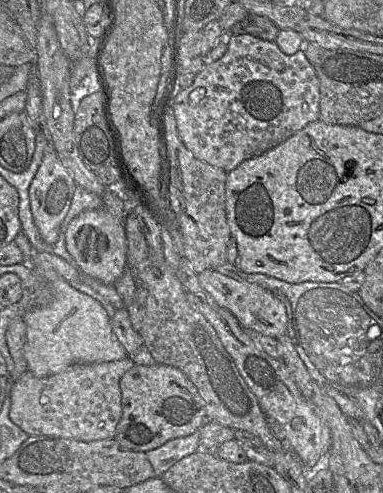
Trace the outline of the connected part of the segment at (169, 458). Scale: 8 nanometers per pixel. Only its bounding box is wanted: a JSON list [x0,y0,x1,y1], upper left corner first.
[145,430,200,477]

